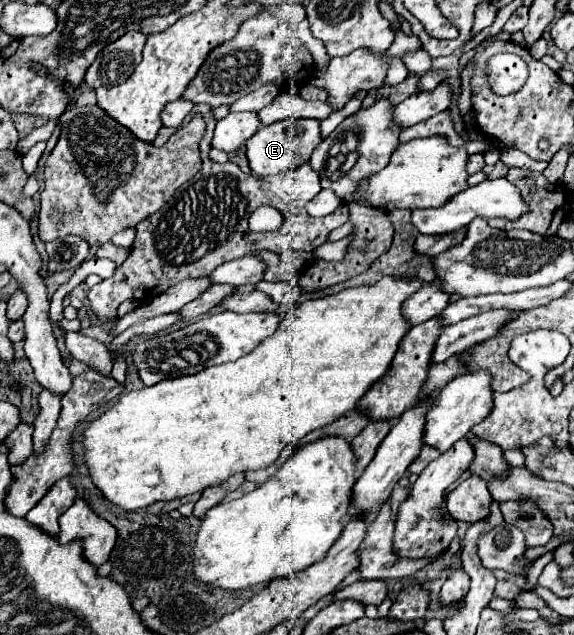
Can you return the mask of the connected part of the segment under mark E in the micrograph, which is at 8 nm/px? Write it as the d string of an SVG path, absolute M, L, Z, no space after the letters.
M285 119L273 125L261 127L249 141L247 141L247 159L249 167L255 175L277 175L283 171L291 171L309 161L313 149L321 145L321 121L317 119Z

